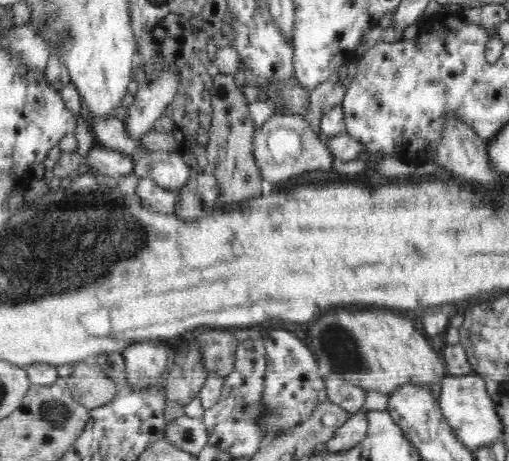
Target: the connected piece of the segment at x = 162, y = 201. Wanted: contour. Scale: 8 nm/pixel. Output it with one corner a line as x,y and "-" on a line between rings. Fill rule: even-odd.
142,177
137,185
134,197
149,211
160,214
173,214
177,207
179,191
161,188
151,178

